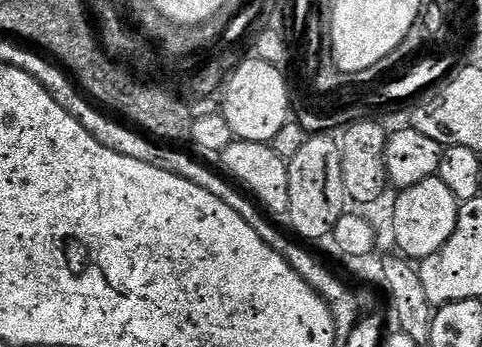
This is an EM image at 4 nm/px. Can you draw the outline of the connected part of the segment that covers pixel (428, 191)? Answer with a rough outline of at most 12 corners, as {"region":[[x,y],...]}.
{"region":[[440,179],[402,188],[389,229],[400,256],[433,257],[460,199]]}

